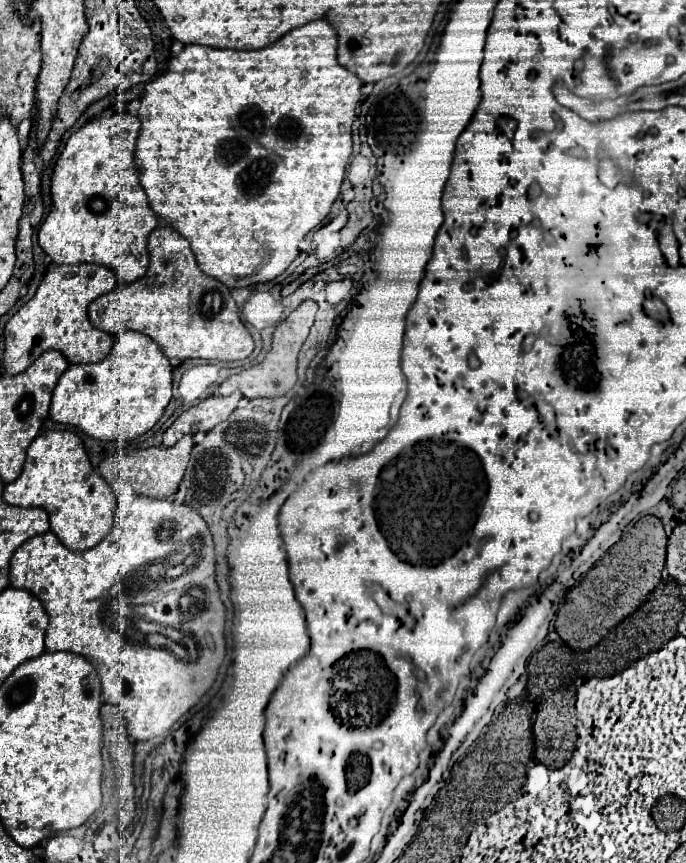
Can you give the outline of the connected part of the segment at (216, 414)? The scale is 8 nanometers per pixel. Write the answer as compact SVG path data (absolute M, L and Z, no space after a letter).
M234 391L228 397L218 397L212 395L204 401L200 401L198 405L190 407L188 411L184 411L164 433L164 445L172 447L182 435L186 433L196 433L196 431L210 431L216 425L220 425L222 421L226 421L230 417L230 413L236 409L238 401L242 399L240 391Z

